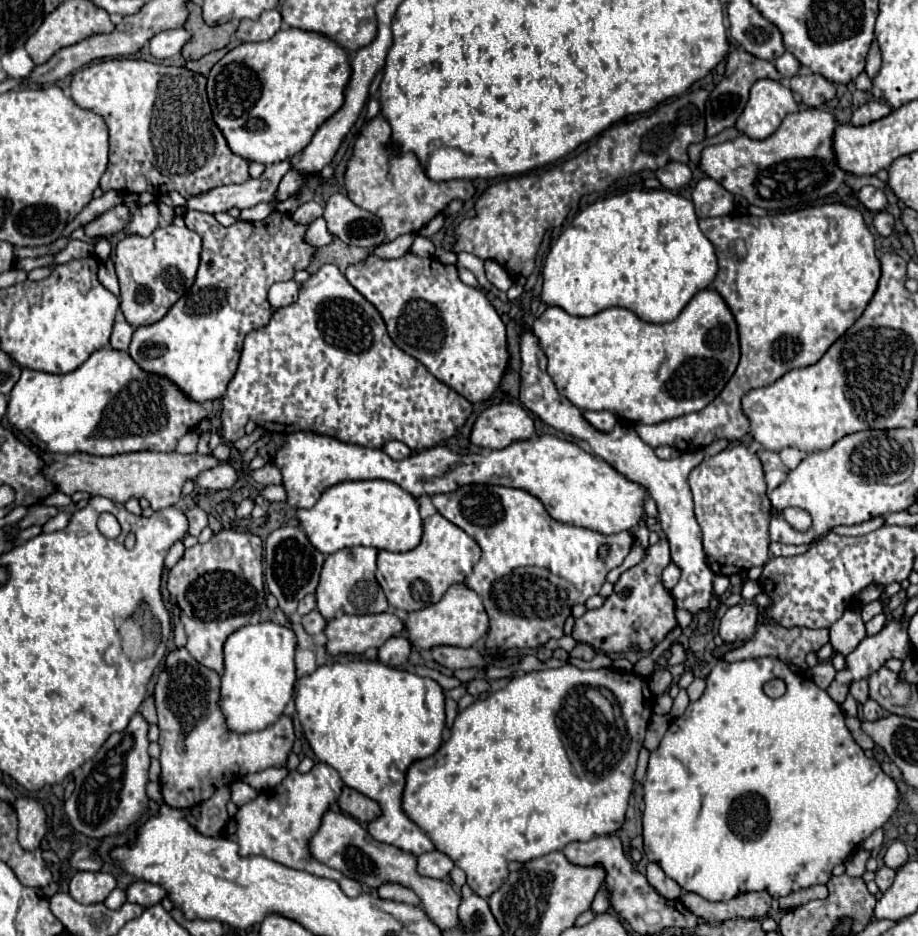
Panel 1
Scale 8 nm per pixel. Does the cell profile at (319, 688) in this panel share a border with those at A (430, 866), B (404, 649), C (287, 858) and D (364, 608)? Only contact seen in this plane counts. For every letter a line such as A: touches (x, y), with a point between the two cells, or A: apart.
A: touches (426, 851)
B: touches (389, 666)
C: touches (334, 770)
D: apart

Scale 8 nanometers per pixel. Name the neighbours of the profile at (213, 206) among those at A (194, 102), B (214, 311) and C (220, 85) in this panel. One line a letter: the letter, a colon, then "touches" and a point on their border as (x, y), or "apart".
A: touches (217, 186)
B: touches (197, 211)
C: touches (276, 162)

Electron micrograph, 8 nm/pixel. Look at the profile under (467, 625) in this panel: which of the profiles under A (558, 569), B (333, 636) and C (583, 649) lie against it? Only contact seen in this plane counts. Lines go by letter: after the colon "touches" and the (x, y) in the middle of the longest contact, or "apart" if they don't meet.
A: touches (483, 607)
B: touches (403, 625)
C: apart

